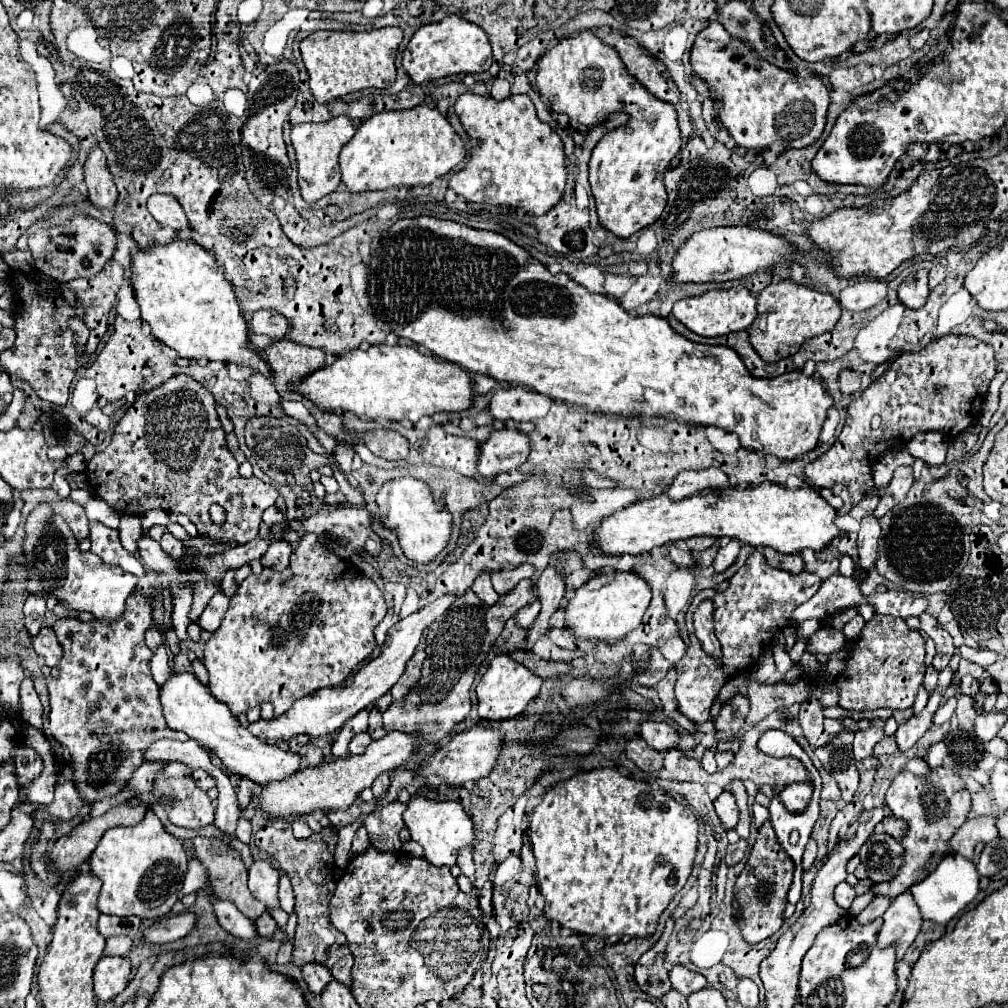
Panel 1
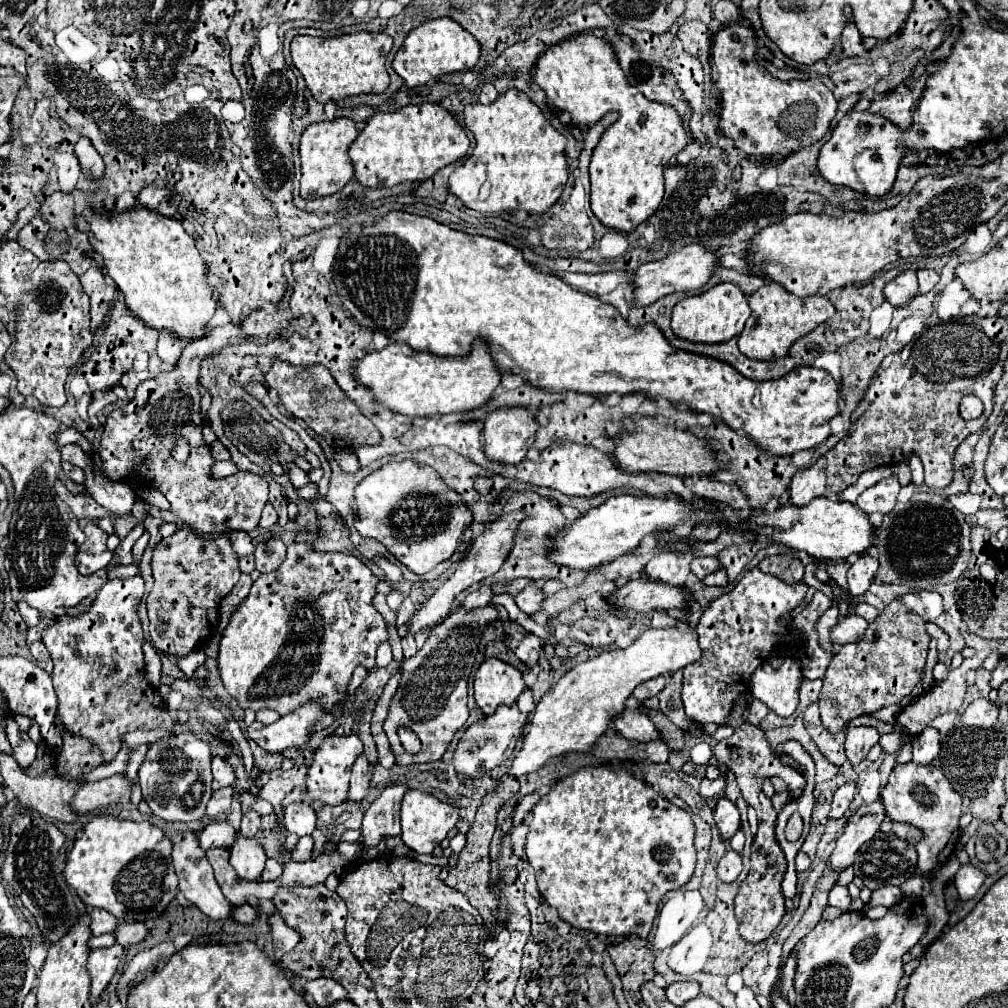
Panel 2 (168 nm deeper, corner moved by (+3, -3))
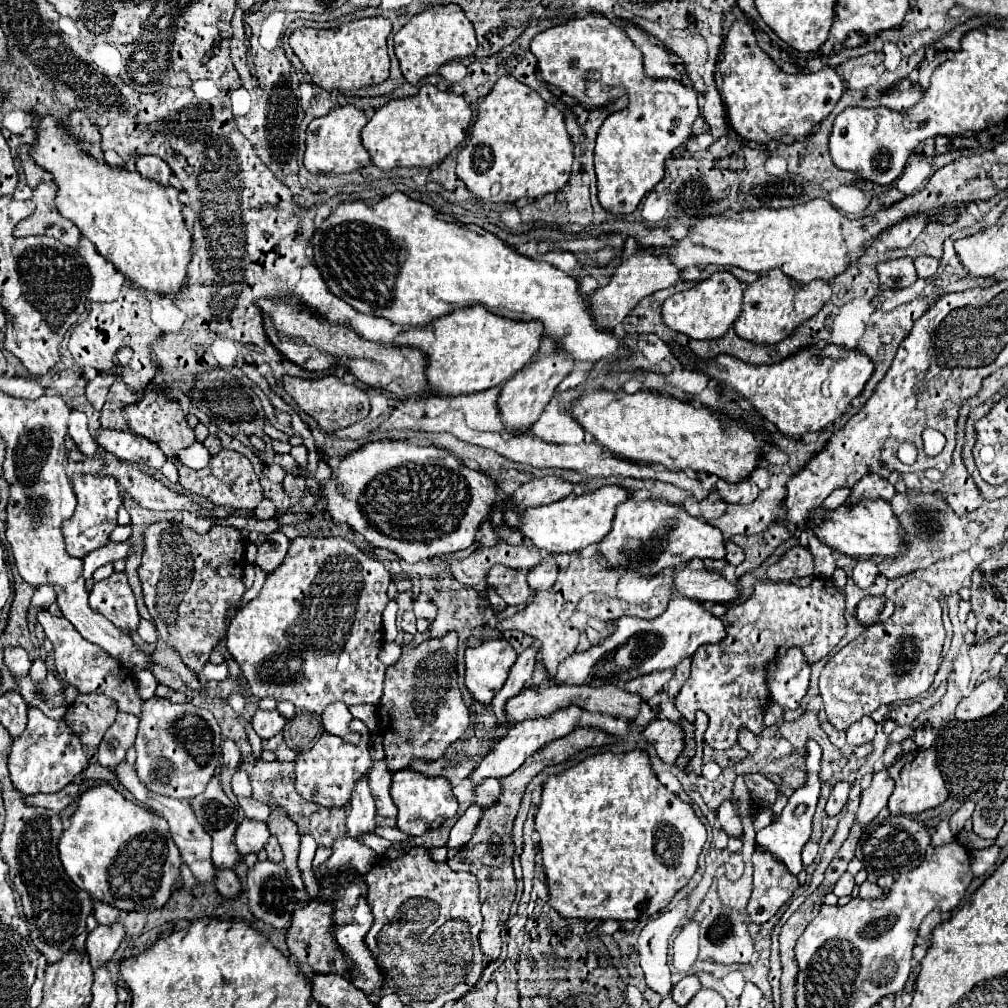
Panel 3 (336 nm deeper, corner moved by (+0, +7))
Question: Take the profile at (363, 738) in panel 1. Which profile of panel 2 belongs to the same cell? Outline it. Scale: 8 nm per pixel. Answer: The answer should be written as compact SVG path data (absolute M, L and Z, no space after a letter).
M361 754L351 770L351 786L349 786L349 800L361 802L369 796L371 790L371 774L369 774L369 762Z

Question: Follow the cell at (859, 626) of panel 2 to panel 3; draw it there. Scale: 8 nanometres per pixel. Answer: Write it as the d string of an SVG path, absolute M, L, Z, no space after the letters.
M868 596L868 598L862 598L856 606L856 620L860 624L876 624L878 622L878 614L882 612L882 606L884 606L884 598L874 598L874 596Z

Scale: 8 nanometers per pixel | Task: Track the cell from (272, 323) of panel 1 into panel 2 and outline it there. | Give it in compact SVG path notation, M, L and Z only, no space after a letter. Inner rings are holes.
M227 324L221 328L213 328L211 332L207 332L207 336L201 336L199 340L191 340L171 372L141 382L135 398L109 414L99 444L101 468L109 480L127 482L129 468L135 466L137 460L145 460L147 464L145 468L141 468L139 478L145 484L159 488L167 496L171 510L195 532L207 536L219 536L229 530L253 530L259 524L263 506L267 504L267 482L259 474L239 470L233 476L221 480L209 478L213 458L209 454L209 446L203 442L201 436L203 426L199 414L199 364L207 354L227 344L237 344L241 342L241 338L243 328ZM183 424L185 438L191 442L191 456L187 458L187 462L179 464L173 460L169 450L181 436Z

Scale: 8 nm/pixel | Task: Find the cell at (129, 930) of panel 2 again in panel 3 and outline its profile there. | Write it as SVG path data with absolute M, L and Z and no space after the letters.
M94 902L94 910L92 912L94 912L98 924L106 924L106 926L118 922L122 918L122 914L124 914L122 910L118 910L118 908L110 906L110 904L104 904L104 902Z

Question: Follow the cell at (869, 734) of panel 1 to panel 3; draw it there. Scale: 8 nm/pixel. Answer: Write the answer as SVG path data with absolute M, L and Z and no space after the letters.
M864 716L862 720L854 722L850 728L848 728L848 744L850 746L860 746L868 740L874 738L876 734L876 722L870 718L870 716Z

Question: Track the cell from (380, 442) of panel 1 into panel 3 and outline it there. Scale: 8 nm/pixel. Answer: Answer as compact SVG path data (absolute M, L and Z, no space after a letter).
M334 374L322 376L322 378L296 378L296 376L284 376L282 378L284 390L294 398L294 402L300 406L300 410L304 410L306 414L310 414L320 428L326 434L334 434L340 428L348 428L360 420L364 420L370 412L370 398L368 394L356 386L356 384L346 384L344 378L338 378Z

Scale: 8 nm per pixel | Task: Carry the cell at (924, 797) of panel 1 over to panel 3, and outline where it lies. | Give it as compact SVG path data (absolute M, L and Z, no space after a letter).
M914 750L910 754L902 754L890 768L890 778L896 782L896 788L890 796L888 808L894 810L894 814L918 814L928 808L938 808L948 798L948 788L942 780L936 754L932 750Z

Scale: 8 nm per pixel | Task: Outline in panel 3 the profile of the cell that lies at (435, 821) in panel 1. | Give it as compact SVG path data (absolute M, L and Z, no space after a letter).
M408 768L394 772L392 798L398 806L398 828L410 836L422 836L438 818L454 818L458 812L458 800L444 778L428 778Z

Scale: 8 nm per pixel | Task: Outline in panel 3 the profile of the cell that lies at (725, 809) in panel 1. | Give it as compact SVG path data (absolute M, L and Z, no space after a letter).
M724 800L718 808L718 822L722 826L722 830L728 836L740 836L742 834L742 824L740 824L740 816L736 810L736 804L732 800Z

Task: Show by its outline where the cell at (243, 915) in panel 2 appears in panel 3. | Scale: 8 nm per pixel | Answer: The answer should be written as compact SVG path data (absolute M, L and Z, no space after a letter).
M218 870L216 890L218 890L224 898L238 898L238 896L242 894L240 878L238 878L234 872L230 872L230 870Z

